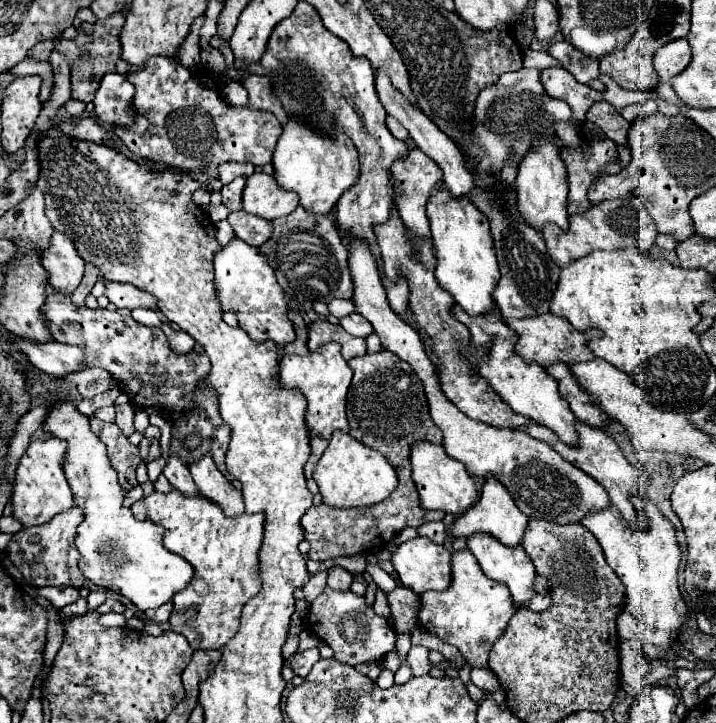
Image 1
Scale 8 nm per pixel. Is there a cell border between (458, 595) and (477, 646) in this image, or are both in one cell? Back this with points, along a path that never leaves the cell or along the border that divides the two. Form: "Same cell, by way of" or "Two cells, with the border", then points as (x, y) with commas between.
Same cell, by way of (474, 630)

